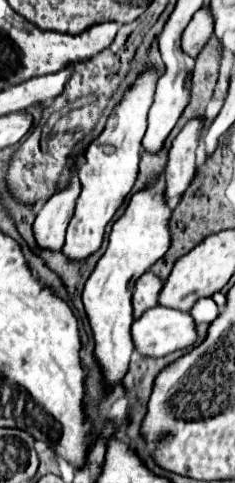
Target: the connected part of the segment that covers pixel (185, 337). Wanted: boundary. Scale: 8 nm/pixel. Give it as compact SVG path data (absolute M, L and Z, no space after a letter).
M156 305L134 321L132 339L142 355L164 357L168 353L194 347L198 331L190 313Z

